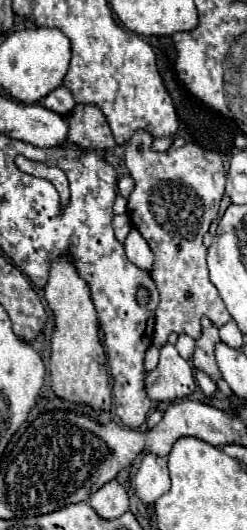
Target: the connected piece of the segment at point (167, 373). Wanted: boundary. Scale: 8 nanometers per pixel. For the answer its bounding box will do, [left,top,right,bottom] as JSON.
[145,343,195,403]

